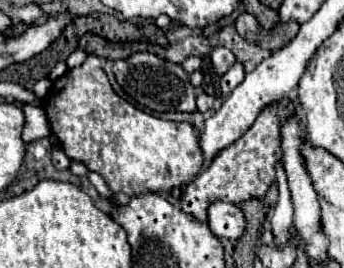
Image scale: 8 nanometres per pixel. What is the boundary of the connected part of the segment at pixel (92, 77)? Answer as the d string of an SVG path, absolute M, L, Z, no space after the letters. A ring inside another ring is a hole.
M88 55L80 67L66 71L60 79L52 83L44 99L44 111L48 115L52 133L58 137L60 147L64 149L68 159L80 161L90 171L102 175L102 179L114 193L124 193L132 197L144 191L172 191L190 183L202 171L204 155L198 145L198 135L194 133L194 127L190 123L176 123L152 117L132 107L128 101L120 99L112 91L110 81L102 71L100 59L96 55Z

